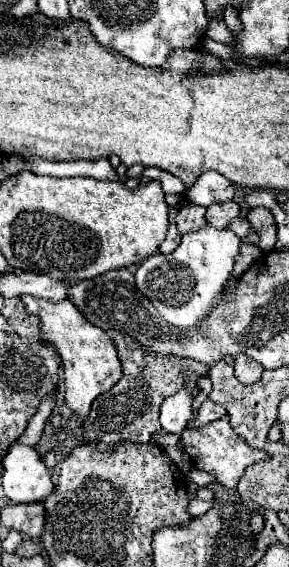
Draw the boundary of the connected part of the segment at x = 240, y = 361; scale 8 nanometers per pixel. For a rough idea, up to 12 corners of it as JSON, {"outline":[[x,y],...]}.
{"outline":[[246,354],[234,358],[234,374],[242,384],[256,384],[264,368]]}

